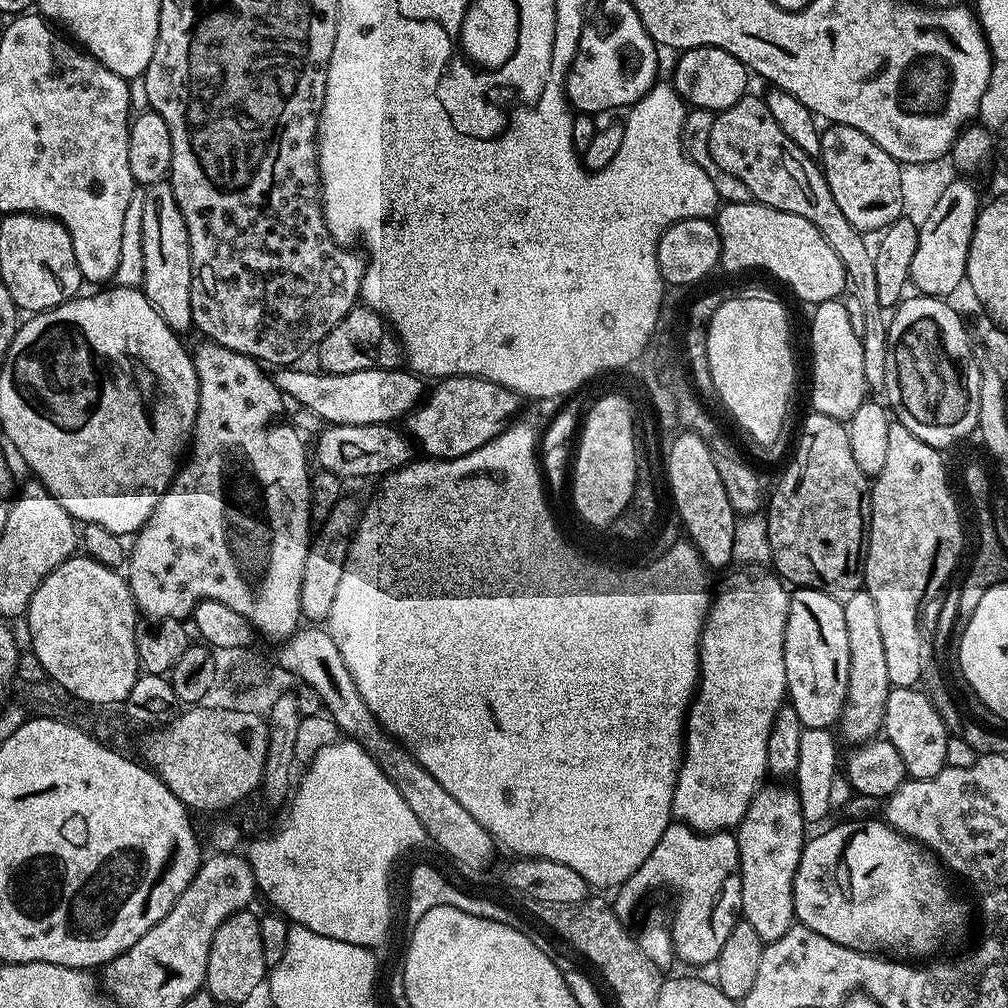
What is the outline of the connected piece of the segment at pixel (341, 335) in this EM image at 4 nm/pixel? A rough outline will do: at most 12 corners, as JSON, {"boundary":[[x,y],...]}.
{"boundary":[[373,308],[352,309],[318,346],[333,374],[398,368],[400,339]]}

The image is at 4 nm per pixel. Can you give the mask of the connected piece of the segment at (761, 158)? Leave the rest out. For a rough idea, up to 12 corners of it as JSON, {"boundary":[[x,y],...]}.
{"boundary":[[766,100],[716,113],[710,154],[755,203],[806,218],[862,302],[862,374],[883,393],[889,321],[873,249]]}

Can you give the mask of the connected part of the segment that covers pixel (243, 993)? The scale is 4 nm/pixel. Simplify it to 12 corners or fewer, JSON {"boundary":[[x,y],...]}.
{"boundary":[[260,916],[227,917],[209,950],[206,990],[240,1004],[263,985]]}

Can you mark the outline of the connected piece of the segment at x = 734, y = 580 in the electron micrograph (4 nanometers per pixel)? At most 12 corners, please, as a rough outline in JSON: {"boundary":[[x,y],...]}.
{"boundary":[[789,589],[711,597],[672,815],[742,822],[786,703]]}

